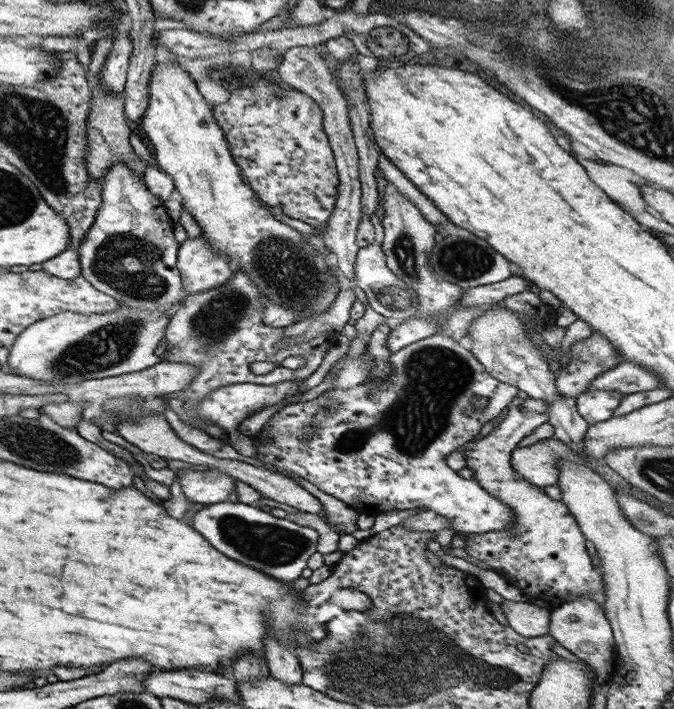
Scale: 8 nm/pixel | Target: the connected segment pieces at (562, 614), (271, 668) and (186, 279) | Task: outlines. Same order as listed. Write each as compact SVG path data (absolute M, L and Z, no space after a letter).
M574 596L556 609L549 611L548 635L552 636L565 650L593 667L596 682L602 685L611 678L614 670L615 643L609 621L592 596Z
M273 636L265 638L263 646L265 646L264 660L269 675L283 684L299 684L302 679L302 670L292 651L285 650L281 644L277 644Z
M200 234L193 239L185 239L178 245L176 267L186 294L218 288L225 284L233 272L227 267L228 260L210 250L206 238Z

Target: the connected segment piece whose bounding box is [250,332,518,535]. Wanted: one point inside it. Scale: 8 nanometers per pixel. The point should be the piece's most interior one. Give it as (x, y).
(384, 449)

